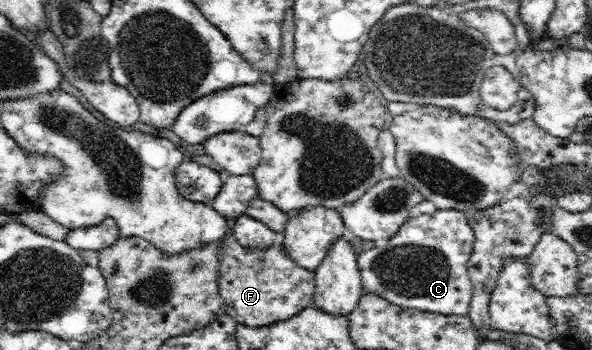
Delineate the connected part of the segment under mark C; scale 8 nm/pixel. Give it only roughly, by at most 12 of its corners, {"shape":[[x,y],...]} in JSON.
{"shape":[[462,211],[410,218],[357,255],[363,294],[467,315],[474,230]]}

